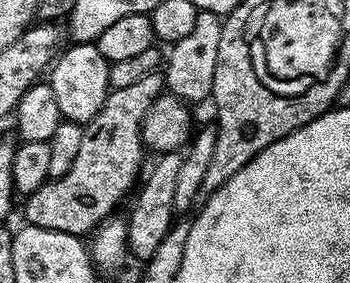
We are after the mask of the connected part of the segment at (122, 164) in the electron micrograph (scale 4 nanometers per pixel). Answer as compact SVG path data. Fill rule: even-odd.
M160 71L146 73L146 77L141 77L139 81L133 81L130 85L125 85L123 89L109 90L102 109L84 127L82 145L74 165L70 165L70 173L66 173L60 179L49 179L33 195L29 195L23 200L24 215L28 218L25 220L34 227L54 229L58 233L70 233L84 237L95 232L104 220L113 218L117 214L116 206L127 197L128 190L130 190L130 195L141 178L142 168L145 166L144 155L146 155L145 144L140 136L143 118L146 117L150 107L154 105L155 99L165 94L165 91L166 79Z

